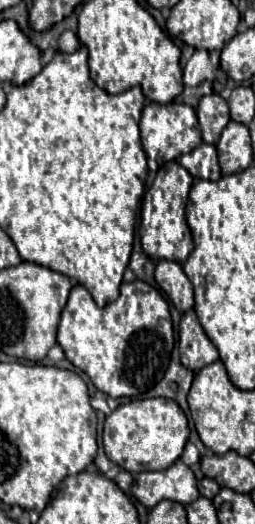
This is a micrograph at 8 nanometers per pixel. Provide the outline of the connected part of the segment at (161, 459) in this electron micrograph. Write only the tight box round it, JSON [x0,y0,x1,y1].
[104,399,190,473]

